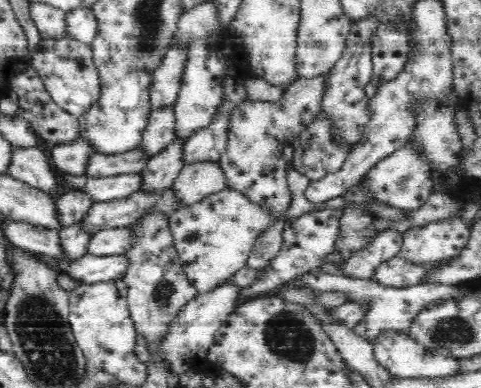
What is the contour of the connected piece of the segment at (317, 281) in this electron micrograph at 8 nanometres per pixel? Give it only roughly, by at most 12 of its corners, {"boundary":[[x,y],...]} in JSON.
{"boundary":[[309,272],[298,289],[342,291],[364,303],[352,330],[373,343],[408,333],[423,307],[459,299],[454,285],[389,287],[372,279]]}

